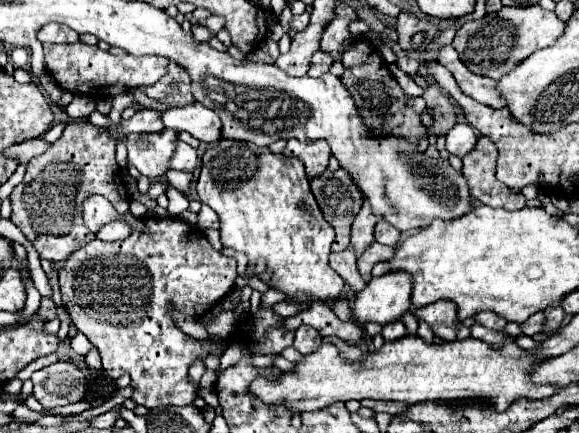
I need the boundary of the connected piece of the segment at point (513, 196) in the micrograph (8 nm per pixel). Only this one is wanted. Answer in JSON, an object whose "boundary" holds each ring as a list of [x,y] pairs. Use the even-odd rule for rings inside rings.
{"boundary":[[[480,136],[474,150],[470,150],[462,162],[462,174],[468,180],[470,194],[480,200],[486,206],[492,208],[504,208],[504,210],[520,210],[526,206],[526,198],[522,192],[516,192],[502,184],[494,176],[494,166],[496,166],[496,146],[492,144],[490,138]]]}

